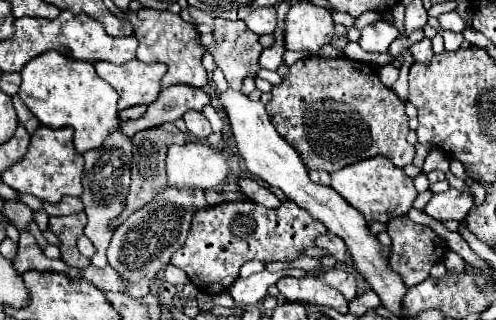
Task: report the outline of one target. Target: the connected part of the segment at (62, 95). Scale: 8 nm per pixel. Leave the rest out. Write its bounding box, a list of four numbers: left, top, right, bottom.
[20,51,118,153]

